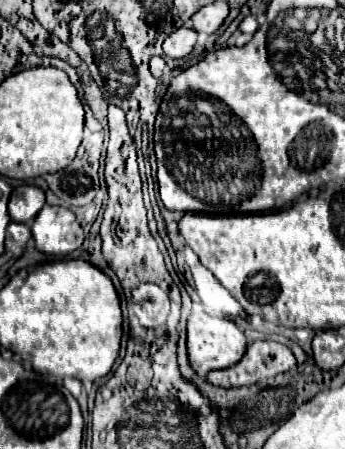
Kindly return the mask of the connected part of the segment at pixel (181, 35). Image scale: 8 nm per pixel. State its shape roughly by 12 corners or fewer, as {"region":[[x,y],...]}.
{"region":[[193,28],[167,36],[163,50],[169,58],[185,58],[197,44]]}

